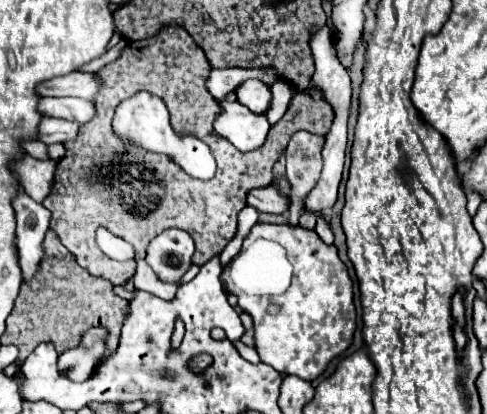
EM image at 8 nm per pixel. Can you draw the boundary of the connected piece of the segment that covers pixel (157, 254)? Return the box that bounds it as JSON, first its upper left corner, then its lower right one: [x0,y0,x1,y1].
[146,229,194,285]

